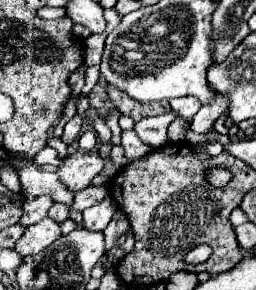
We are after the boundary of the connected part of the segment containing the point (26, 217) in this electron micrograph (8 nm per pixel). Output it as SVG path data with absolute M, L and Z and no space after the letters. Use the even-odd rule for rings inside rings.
M42 195L42 197L34 197L34 199L28 199L22 207L22 217L20 217L20 223L24 227L32 227L34 223L42 221L46 215L48 215L48 209L52 207L52 199L48 195Z

